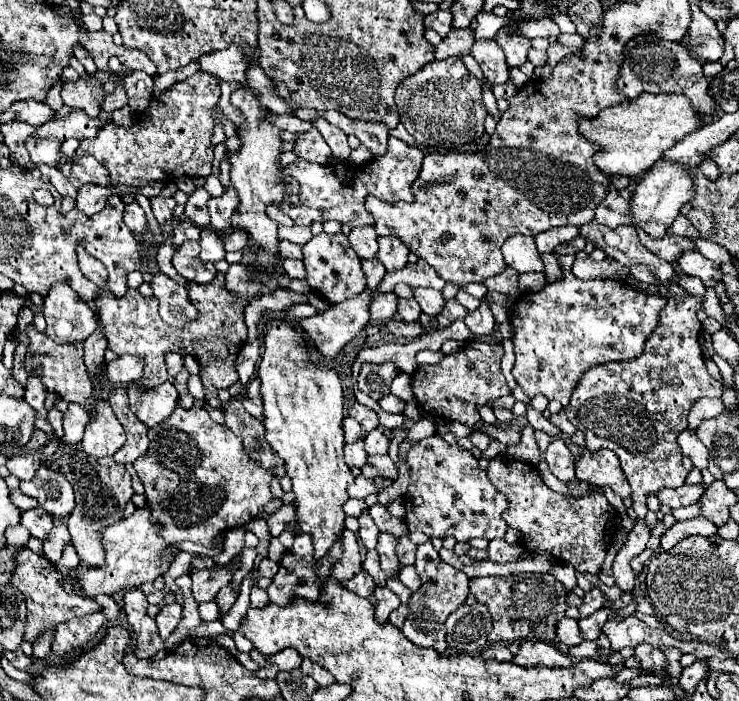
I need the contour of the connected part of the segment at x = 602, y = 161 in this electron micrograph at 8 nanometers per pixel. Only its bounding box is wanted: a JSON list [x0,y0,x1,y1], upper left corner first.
[579,94,705,178]

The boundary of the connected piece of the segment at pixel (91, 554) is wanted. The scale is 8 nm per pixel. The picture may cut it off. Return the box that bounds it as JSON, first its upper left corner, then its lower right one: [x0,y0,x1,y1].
[47,444,133,566]

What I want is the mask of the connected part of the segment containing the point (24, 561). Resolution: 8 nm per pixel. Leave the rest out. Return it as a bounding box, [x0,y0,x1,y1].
[11,548,101,642]

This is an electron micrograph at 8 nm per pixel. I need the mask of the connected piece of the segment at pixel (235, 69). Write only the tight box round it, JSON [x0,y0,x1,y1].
[197,46,247,84]

